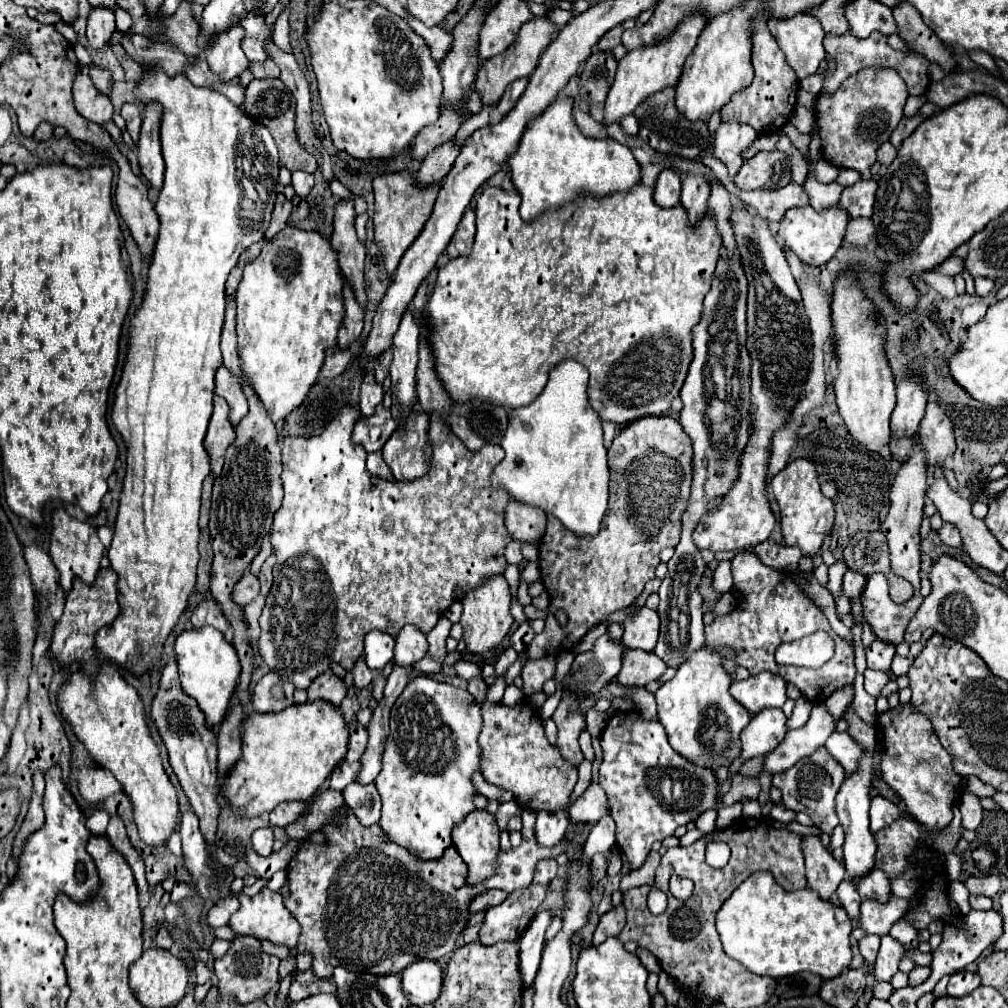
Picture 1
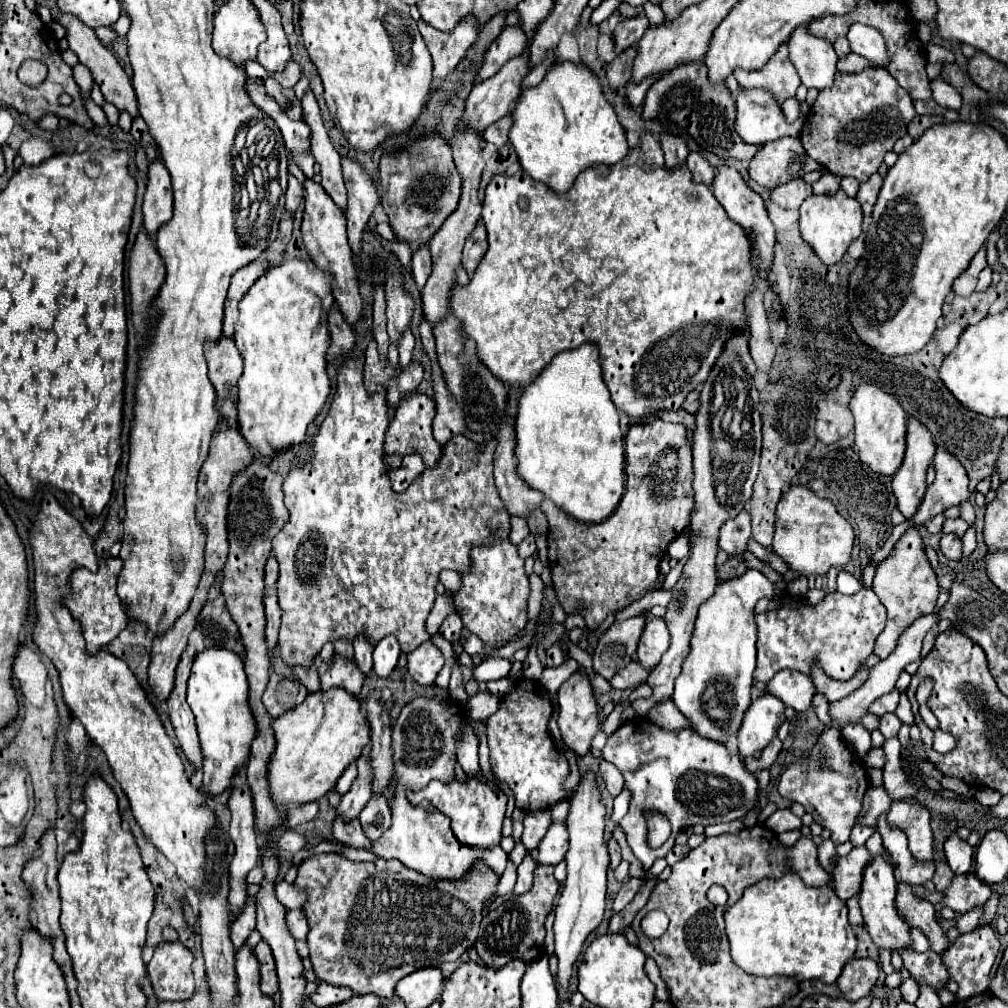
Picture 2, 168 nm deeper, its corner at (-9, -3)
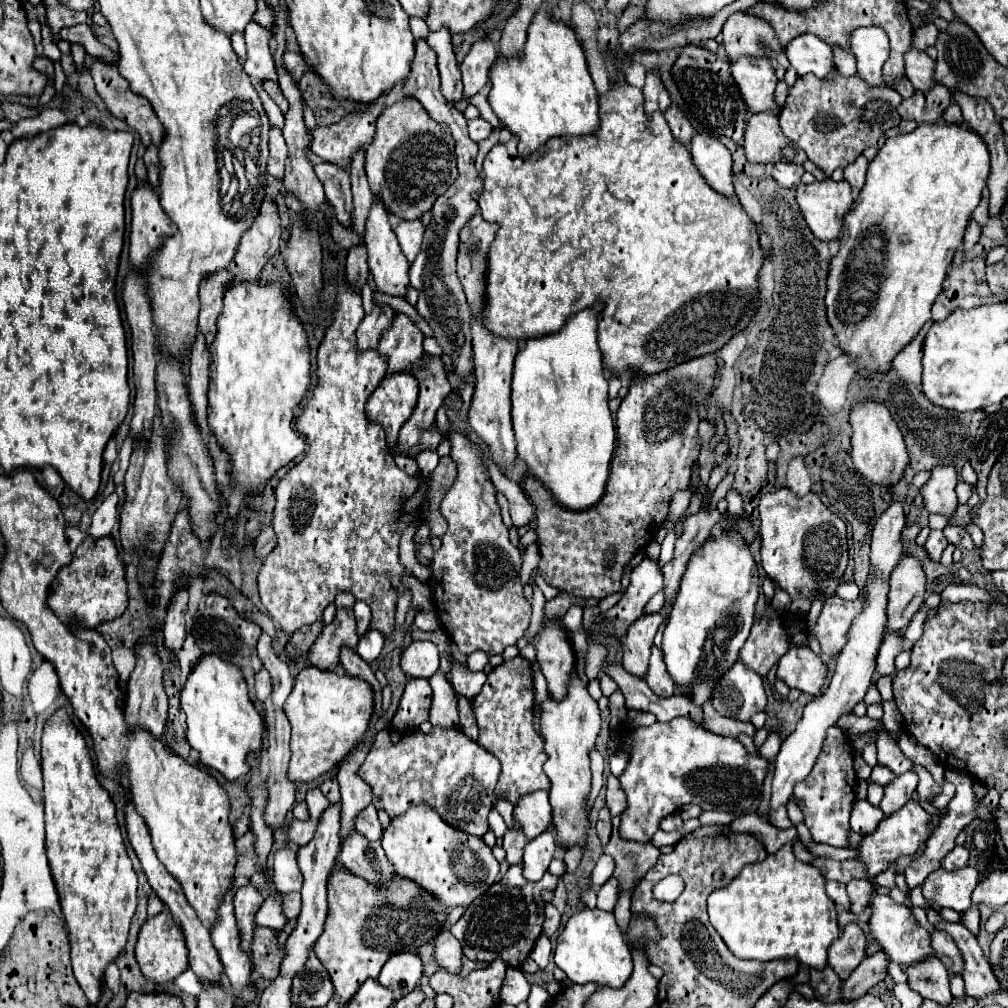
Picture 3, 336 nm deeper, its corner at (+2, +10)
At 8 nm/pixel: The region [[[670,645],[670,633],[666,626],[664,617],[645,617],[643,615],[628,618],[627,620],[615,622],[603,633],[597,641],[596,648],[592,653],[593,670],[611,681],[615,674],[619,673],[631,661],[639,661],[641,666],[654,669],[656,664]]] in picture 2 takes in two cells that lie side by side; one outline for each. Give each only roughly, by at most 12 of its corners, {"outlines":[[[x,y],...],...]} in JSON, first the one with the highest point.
{"outlines":[[[643,615],[615,622],[597,641],[593,670],[611,681],[631,661]],[[647,616],[637,661],[654,669],[669,645],[664,617]]]}

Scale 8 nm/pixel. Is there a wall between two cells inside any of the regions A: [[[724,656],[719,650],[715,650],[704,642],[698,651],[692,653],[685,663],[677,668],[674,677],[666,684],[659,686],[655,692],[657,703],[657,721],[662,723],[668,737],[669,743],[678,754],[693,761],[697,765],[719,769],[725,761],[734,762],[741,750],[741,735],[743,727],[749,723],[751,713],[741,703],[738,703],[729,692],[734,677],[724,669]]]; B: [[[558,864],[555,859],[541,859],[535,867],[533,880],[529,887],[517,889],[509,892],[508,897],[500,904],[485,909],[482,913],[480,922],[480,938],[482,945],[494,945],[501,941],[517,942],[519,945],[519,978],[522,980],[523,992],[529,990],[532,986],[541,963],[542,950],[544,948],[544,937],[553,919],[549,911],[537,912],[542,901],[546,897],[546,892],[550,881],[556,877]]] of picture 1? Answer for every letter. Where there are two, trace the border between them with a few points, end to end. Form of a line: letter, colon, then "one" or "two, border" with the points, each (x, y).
A: one
B: two, border (537, 912), (526, 927), (517, 942)

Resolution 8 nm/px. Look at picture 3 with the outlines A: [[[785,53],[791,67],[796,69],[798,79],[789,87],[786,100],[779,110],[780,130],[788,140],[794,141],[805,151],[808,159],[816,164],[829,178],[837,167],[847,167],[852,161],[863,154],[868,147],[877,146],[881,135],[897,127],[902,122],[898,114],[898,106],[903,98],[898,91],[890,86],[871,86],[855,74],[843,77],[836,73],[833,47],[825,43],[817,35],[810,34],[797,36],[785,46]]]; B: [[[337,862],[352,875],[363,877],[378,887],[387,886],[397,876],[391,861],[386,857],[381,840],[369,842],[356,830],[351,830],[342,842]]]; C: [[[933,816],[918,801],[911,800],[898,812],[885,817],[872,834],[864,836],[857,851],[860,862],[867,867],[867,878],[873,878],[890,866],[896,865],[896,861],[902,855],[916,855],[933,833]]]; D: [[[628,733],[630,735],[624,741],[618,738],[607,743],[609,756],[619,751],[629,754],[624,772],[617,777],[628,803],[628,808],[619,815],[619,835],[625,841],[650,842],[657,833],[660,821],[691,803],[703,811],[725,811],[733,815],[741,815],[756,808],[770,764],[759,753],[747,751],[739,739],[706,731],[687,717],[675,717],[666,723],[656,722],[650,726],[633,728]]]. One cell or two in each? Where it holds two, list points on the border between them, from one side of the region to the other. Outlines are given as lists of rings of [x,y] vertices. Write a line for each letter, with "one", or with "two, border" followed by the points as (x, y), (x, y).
A: two, border (835, 73), (827, 79), (819, 78), (810, 73), (798, 76)
B: one
C: one
D: one

